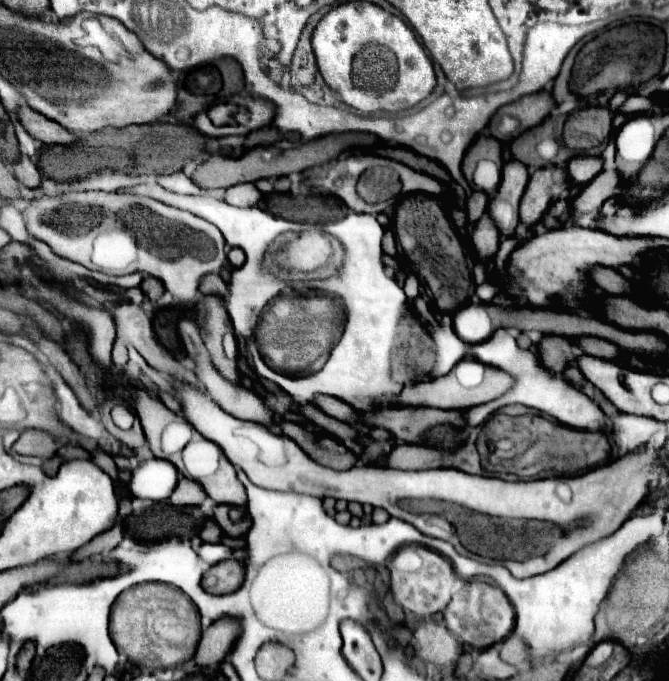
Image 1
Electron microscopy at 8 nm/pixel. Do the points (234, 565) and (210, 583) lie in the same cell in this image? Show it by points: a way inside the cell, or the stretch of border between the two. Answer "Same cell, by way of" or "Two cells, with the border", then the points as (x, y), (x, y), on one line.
Same cell, by way of (210, 576)

